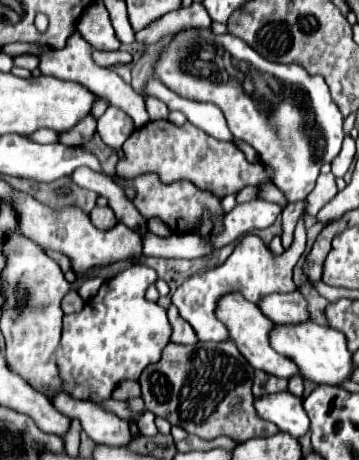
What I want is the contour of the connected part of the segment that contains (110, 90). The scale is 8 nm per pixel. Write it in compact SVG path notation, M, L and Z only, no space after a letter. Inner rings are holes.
M74 32L74 34L70 36L66 48L42 52L42 54L38 56L38 60L40 60L38 68L40 68L42 74L52 74L52 76L56 76L56 78L60 78L60 80L70 80L70 82L82 84L82 86L88 88L92 94L96 94L96 96L108 100L112 106L124 110L124 112L134 120L136 128L140 128L140 126L144 126L146 122L150 122L148 112L146 112L146 108L144 108L144 96L140 96L138 92L134 92L134 88L132 88L130 84L126 84L116 72L106 70L106 68L102 68L102 66L96 66L94 60L92 60L92 46L90 46L88 42L84 42L84 38L82 38L78 32Z

